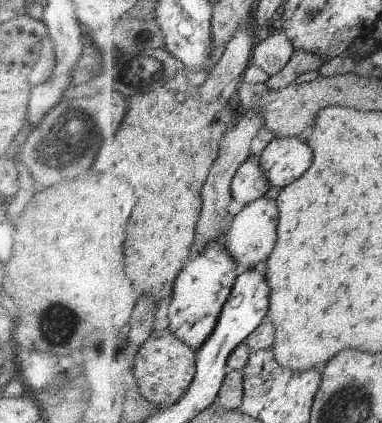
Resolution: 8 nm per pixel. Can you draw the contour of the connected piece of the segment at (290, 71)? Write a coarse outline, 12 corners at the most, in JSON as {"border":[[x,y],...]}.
{"border":[[299,49],[279,74],[270,77],[273,91],[285,89],[309,70],[321,72],[327,59]]}

